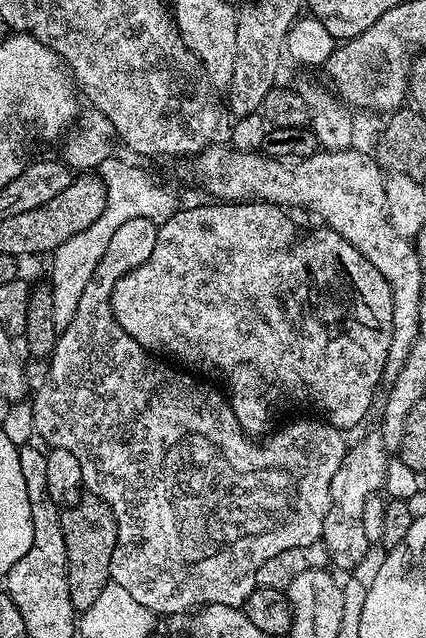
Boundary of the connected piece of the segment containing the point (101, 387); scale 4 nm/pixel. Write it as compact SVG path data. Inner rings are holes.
M137 217L135 221L119 225L119 229L111 236L107 253L103 253L103 261L95 265L95 273L91 273L91 281L87 281L87 289L83 289L83 297L79 297L79 309L75 309L71 325L67 325L67 329L58 334L54 351L47 359L49 372L46 373L37 396L31 399L33 429L36 438L42 439L40 440L42 444L49 443L50 448L58 447L67 449L67 453L75 453L79 469L83 469L84 490L88 494L96 495L112 509L117 522L117 540L115 553L111 553L109 577L112 582L123 585L123 589L127 589L127 593L131 593L131 597L135 597L139 605L143 605L157 617L181 615L184 611L193 613L207 605L244 608L247 597L251 597L251 593L259 585L257 581L259 569L267 561L271 561L271 557L279 557L279 553L284 553L286 549L299 549L321 539L323 521L327 517L331 501L331 477L335 477L335 469L339 469L339 465L345 460L346 436L324 419L312 417L313 419L297 419L286 427L278 426L268 438L258 441L245 434L228 398L212 382L162 361L158 356L146 351L139 345L139 341L132 339L122 329L119 321L115 321L111 293L124 275L139 269L139 265L143 265L147 257L151 257L151 252L155 250L157 229L158 224L154 220Z

